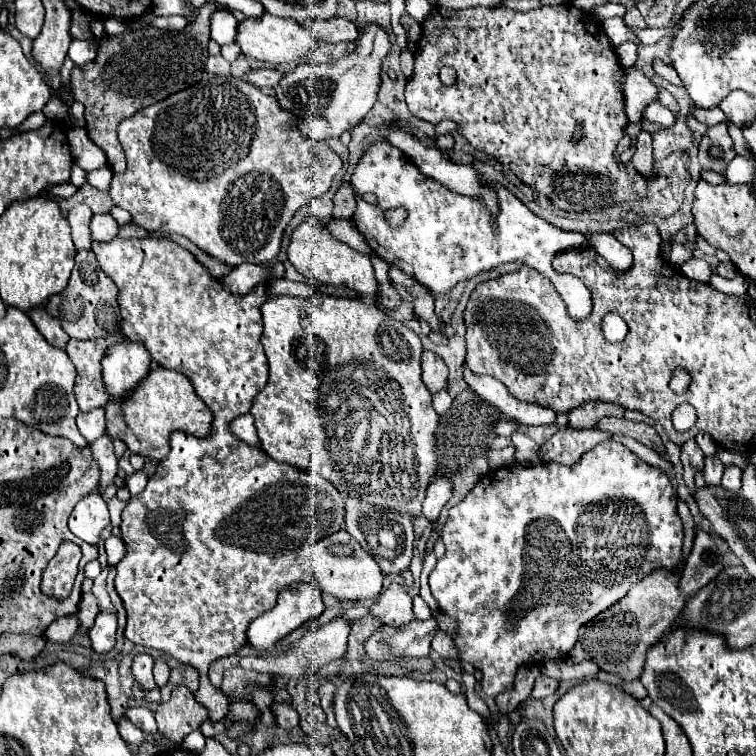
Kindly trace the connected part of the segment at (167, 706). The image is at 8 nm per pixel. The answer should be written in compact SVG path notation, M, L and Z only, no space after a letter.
M186 685L174 687L170 699L160 703L156 709L158 731L170 737L176 745L183 743L183 739L198 730L207 719L207 710L196 702L193 692Z

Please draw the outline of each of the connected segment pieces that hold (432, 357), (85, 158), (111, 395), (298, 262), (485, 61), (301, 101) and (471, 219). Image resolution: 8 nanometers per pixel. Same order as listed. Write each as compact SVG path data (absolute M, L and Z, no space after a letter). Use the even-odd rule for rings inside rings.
M432 351L422 353L422 381L432 395L448 387L448 367Z
M72 127L70 131L76 131L70 139L72 155L76 157L76 165L89 172L108 165L106 155L102 149L98 149L94 143L88 141L86 131L82 127Z
M122 341L106 349L102 359L102 381L108 393L108 401L116 403L128 399L146 373L150 373L150 363L150 353L142 349L142 345L130 341Z
M310 217L304 225L300 225L292 233L292 241L288 247L288 259L308 279L316 279L324 285L334 287L348 287L356 291L360 297L376 297L378 295L378 281L374 277L374 267L370 261L370 255L354 251L346 243L336 241L328 233L328 223L320 223L316 217Z
M574 5L542 7L542 9L536 9L530 13L512 13L512 11L506 11L500 7L492 7L492 9L474 7L474 9L466 9L466 11L444 11L444 9L434 7L430 17L422 23L422 41L420 41L418 53L414 55L414 77L406 85L406 105L414 117L430 121L434 125L444 119L458 123L460 135L464 135L472 147L486 151L496 161L500 161L504 167L512 169L528 187L546 195L556 207L560 207L564 211L598 211L602 207L610 207L616 203L634 201L634 199L642 197L642 193L646 193L646 179L634 169L634 165L624 163L618 167L618 163L612 159L616 143L624 137L624 127L626 127L624 93L622 93L620 81L622 81L622 69L618 65L618 57L616 57L614 47L610 45L606 33L602 31L602 27L594 21L594 17L590 13L580 11ZM444 65L454 67L458 73L456 85L452 85L452 87L444 87L440 83L438 73L440 73L440 67L444 67ZM578 129L582 131L582 139L576 141L576 145L574 145L572 137Z
M366 23L360 29L360 37L354 41L352 53L346 53L338 61L324 67L318 67L316 63L298 65L292 73L286 73L286 77L274 89L274 95L284 109L300 117L300 129L310 139L320 141L340 137L344 131L356 127L374 107L382 85L382 63L390 51L390 33L376 23Z
M378 141L378 143L372 143L364 151L364 155L360 157L360 161L358 161L358 165L356 165L356 169L350 177L350 185L356 193L356 213L354 213L352 219L354 219L354 225L358 227L358 231L364 235L370 249L378 257L382 257L388 265L398 267L406 275L414 277L432 295L444 295L450 289L454 289L458 283L468 281L478 273L492 271L492 269L496 269L500 265L506 265L506 263L512 263L512 261L522 261L522 263L534 267L540 273L542 271L552 271L552 259L560 251L576 249L576 247L586 245L586 239L584 239L582 233L564 231L564 229L544 221L542 217L532 213L516 195L512 195L500 183L496 183L492 179L486 179L486 177L480 177L480 183L490 187L496 193L496 199L498 199L498 213L496 215L478 197L468 197L468 195L454 193L452 189L448 189L440 181L436 181L432 177L426 177L404 151L392 147L388 141ZM364 193L374 193L376 199L378 199L378 207L366 203L362 199ZM386 207L410 207L410 217L400 227L390 227L384 219L384 209ZM492 219L496 219L496 223L498 223L498 235L492 235L492 231L490 231L490 221Z

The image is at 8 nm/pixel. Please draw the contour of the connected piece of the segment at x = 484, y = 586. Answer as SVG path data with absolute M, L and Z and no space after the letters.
M606 441L584 453L574 465L562 465L552 461L542 465L510 465L486 473L466 495L466 499L450 509L448 521L442 531L446 553L442 559L436 561L436 567L430 573L430 589L440 605L440 611L460 621L458 637L454 641L460 657L470 665L482 669L482 689L484 693L496 697L512 685L514 673L520 665L542 665L546 659L564 659L576 641L576 631L586 621L610 609L610 605L616 605L622 597L626 597L632 585L640 583L654 569L674 569L674 565L678 565L682 557L682 537L682 521L676 511L676 491L672 489L668 477L660 469L638 459L622 443Z

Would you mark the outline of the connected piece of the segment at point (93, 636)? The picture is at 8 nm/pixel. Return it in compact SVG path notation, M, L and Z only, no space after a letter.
M100 611L96 617L96 623L88 635L92 641L94 653L98 653L98 655L110 653L116 645L116 615Z

